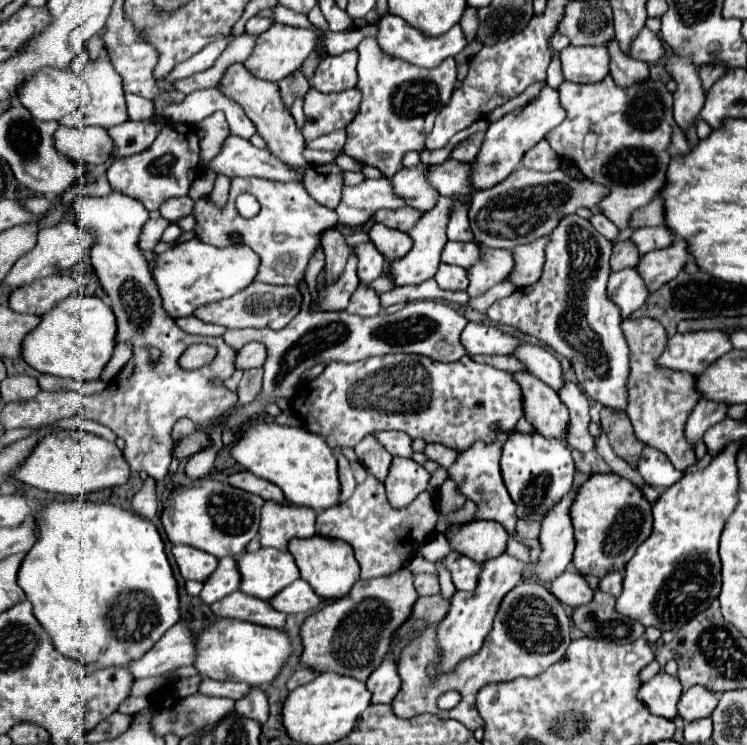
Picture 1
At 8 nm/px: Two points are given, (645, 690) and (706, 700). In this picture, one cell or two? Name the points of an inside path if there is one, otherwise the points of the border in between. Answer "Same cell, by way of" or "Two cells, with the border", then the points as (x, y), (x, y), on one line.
Two cells, with the border (678, 720), (677, 705), (680, 701), (681, 695), (683, 694), (683, 691)

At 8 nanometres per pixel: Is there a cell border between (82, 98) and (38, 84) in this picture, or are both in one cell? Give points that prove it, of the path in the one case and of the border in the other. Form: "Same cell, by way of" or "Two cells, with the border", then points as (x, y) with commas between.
Same cell, by way of (80, 88), (70, 80), (52, 89)

